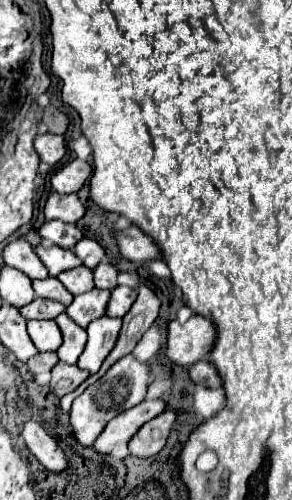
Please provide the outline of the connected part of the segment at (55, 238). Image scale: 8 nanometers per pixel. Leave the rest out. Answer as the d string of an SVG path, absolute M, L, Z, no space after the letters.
M63 221L43 223L41 229L39 229L39 235L43 239L49 239L51 243L63 247L63 249L73 249L83 239L83 231L77 229L77 225L63 223Z

